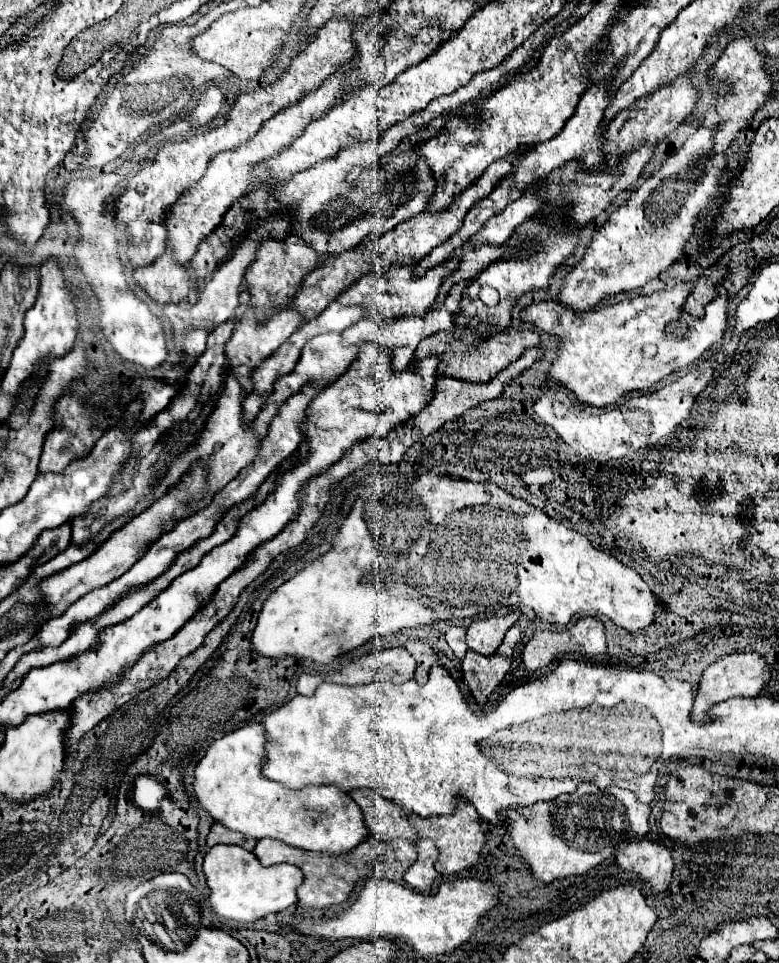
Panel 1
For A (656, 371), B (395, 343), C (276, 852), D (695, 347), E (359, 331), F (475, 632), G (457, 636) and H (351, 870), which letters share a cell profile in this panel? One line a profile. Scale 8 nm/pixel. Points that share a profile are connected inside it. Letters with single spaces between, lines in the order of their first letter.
A D
B E
C H
F
G

